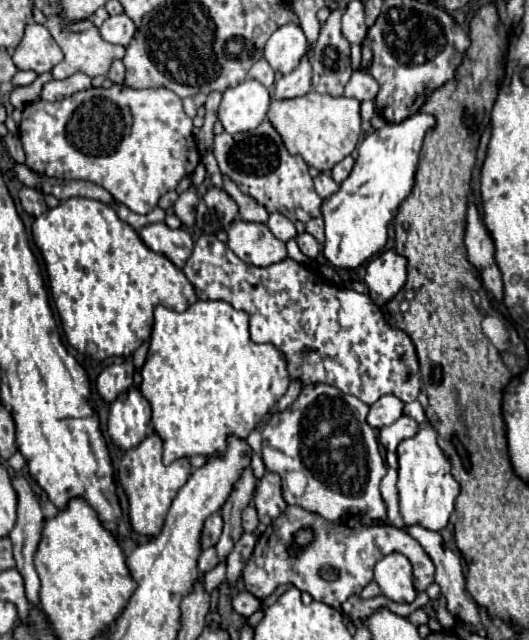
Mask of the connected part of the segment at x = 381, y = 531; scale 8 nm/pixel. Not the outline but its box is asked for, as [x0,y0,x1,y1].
[243,505,435,609]

